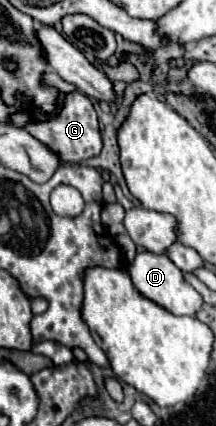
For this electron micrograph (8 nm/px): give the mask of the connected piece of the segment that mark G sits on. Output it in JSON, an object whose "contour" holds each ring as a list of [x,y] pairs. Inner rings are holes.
{"contour":[[[70,92],[56,118],[52,118],[48,122],[30,122],[26,126],[26,130],[36,140],[50,146],[50,150],[58,154],[62,164],[78,164],[82,160],[98,156],[102,150],[102,136],[100,136],[100,128],[98,128],[96,110],[94,110],[92,102],[88,100],[88,96],[84,96],[82,92]]]}

